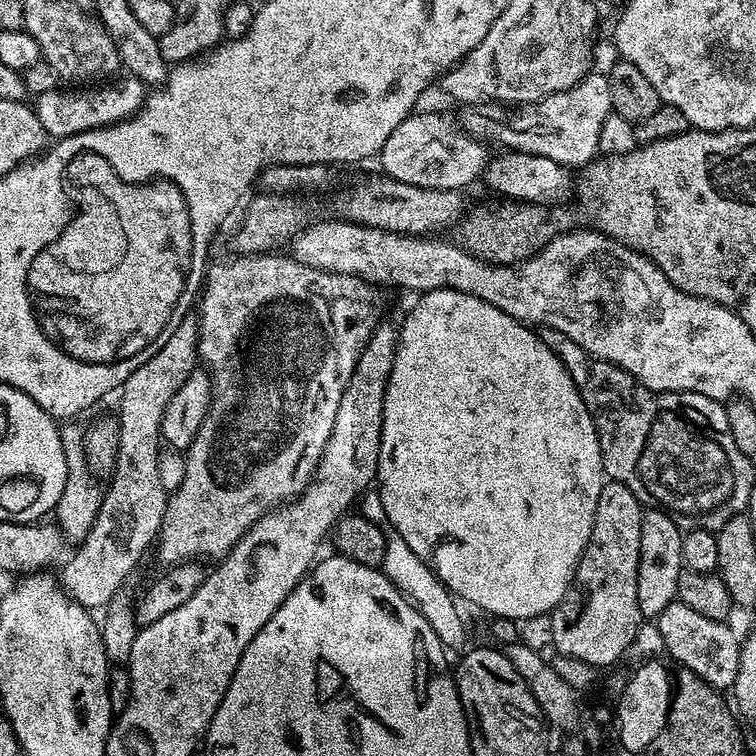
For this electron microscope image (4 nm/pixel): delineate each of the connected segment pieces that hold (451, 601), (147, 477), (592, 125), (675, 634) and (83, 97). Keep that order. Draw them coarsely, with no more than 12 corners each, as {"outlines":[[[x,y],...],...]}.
{"outlines":[[[397,532],[385,578],[430,622],[445,649],[465,647],[457,597]],[[185,318],[119,385],[112,481],[58,572],[107,609],[160,535],[162,414],[197,368]],[[589,74],[538,102],[540,128],[495,103],[458,124],[481,142],[576,170],[598,156],[613,115],[607,75]],[[679,599],[654,622],[664,652],[717,690],[738,678],[741,637]],[[127,74],[44,91],[44,132],[64,139],[133,116],[148,92]]]}

